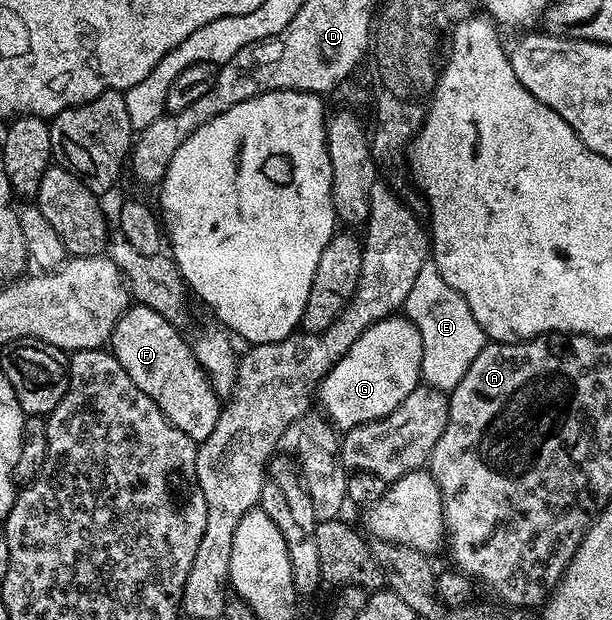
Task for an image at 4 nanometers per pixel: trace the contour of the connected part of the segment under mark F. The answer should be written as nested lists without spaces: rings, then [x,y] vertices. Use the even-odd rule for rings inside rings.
[[[139,305],[129,306],[127,311],[114,325],[110,350],[116,360],[130,373],[130,381],[142,389],[162,409],[162,413],[186,437],[196,444],[204,442],[210,433],[214,433],[214,425],[218,425],[221,396],[212,388],[208,375],[196,360],[196,352],[183,339],[181,332],[162,313],[154,313],[154,309]]]

